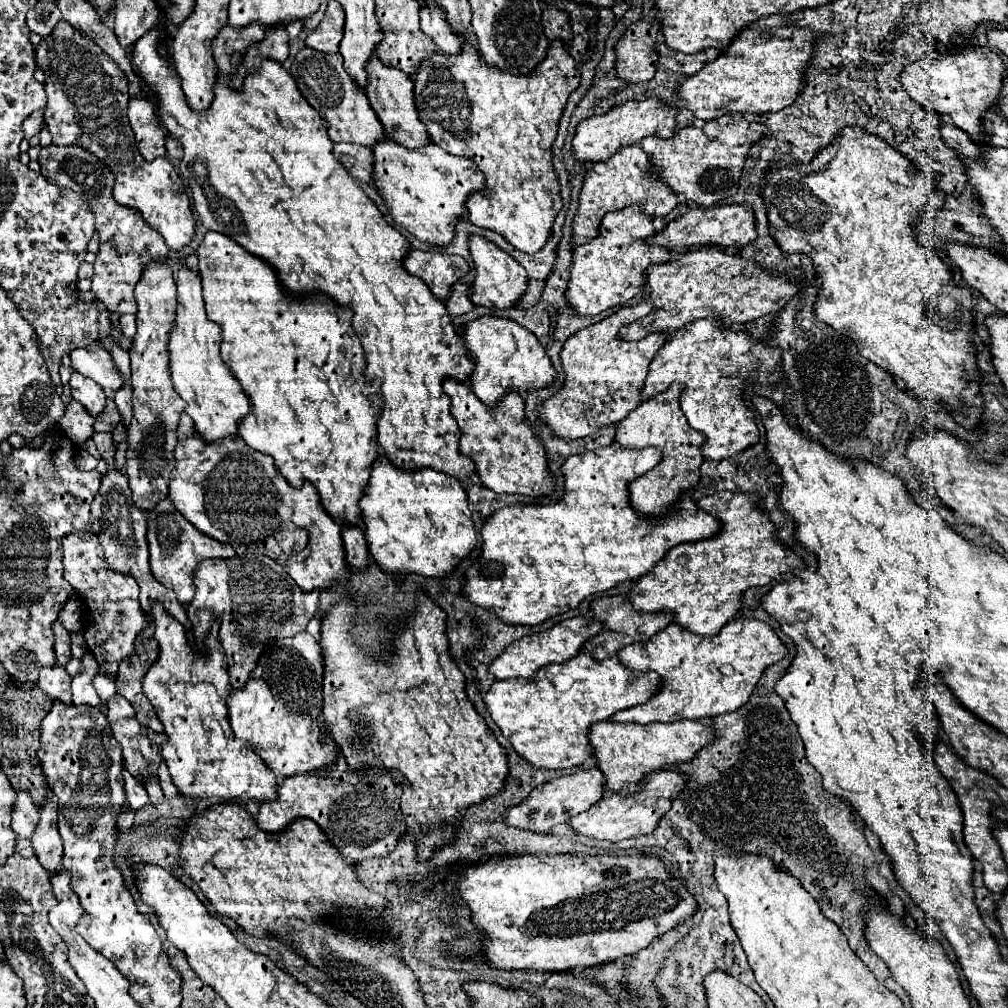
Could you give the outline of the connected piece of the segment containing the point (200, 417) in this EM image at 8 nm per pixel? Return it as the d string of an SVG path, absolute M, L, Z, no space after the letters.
M181 266L177 274L177 312L169 336L169 366L177 394L187 402L185 412L193 418L195 430L207 442L237 434L237 422L249 412L249 400L241 390L241 384L219 356L219 342L221 326L211 322L205 314L201 276L199 272Z

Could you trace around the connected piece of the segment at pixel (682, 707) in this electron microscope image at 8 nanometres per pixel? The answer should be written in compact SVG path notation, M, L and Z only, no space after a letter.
M735 618L729 620L715 636L695 636L677 624L669 624L657 632L651 640L625 646L617 652L617 658L631 672L657 672L661 676L659 690L641 706L615 712L611 722L677 722L677 720L699 720L713 718L725 712L741 708L763 670L769 664L779 662L787 654L777 634L769 624L761 620Z

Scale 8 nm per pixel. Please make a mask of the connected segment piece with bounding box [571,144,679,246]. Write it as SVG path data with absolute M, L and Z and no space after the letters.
M631 144L621 148L621 152L615 152L609 160L601 160L595 162L583 180L583 188L579 194L579 206L577 206L577 214L573 218L571 224L571 244L573 246L581 246L587 244L591 238L597 236L599 232L599 224L601 218L607 212L613 210L621 210L625 206L633 206L633 204L641 204L643 202L643 212L649 214L649 218L657 218L657 216L667 216L677 204L677 196L657 178L647 178L645 172L649 168L647 156L641 150L639 144Z

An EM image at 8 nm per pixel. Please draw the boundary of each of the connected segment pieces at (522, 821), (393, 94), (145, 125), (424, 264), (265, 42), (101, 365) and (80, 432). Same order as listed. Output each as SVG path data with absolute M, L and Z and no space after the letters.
M597 768L591 770L577 770L567 776L553 778L529 792L529 796L521 802L515 804L513 808L507 808L505 812L505 824L521 828L521 830L531 830L539 834L547 834L553 826L567 822L571 816L587 810L591 804L603 798L603 774Z
M377 54L373 58L369 58L367 62L367 86L365 86L365 94L369 98L371 108L375 110L377 118L381 120L385 134L389 134L391 138L395 138L399 144L407 146L407 148L419 148L431 142L425 124L419 120L417 110L415 110L415 102L413 102L413 80L409 76L405 76L405 72L401 72L399 68L389 68L389 64L385 64Z
M147 98L129 100L129 122L135 132L137 148L145 160L165 156L165 132L155 118L155 104Z
M411 248L403 260L403 266L409 274L419 276L439 300L447 298L451 284L469 272L465 258L437 250Z
M277 24L277 28L269 28L261 42L249 46L249 50L245 54L245 64L239 68L239 72L233 78L231 86L239 90L243 76L247 72L255 72L263 58L271 58L271 60L283 62L289 56L289 44L287 42L289 42L289 36L287 36L287 30L285 30L285 24Z
M97 340L95 344L89 344L85 348L77 348L71 352L71 366L81 372L83 376L95 380L103 386L105 396L113 398L119 386L123 386L123 378L113 366L113 360L109 352L103 348L103 344Z
M71 400L65 408L63 418L59 420L59 426L79 446L93 436L93 422L95 418L89 416L81 404L77 404L77 400Z

